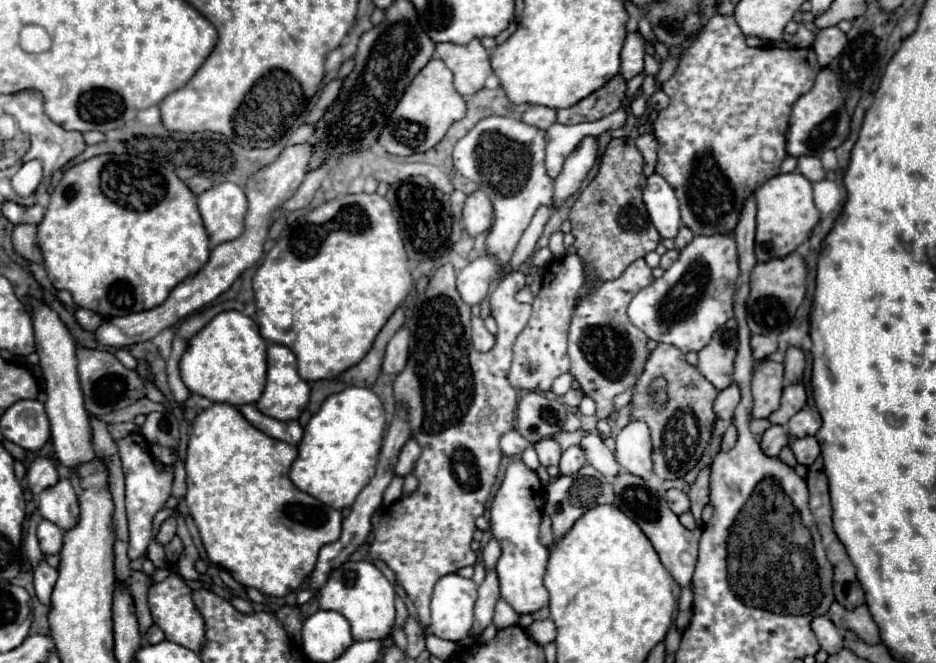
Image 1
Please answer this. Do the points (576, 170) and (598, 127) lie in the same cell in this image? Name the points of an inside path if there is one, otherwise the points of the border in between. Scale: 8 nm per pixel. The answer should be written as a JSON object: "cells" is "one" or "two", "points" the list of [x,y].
{"cells":"two","points":[[555,179],[561,173],[567,156],[577,148],[583,138],[587,136],[598,137]]}

